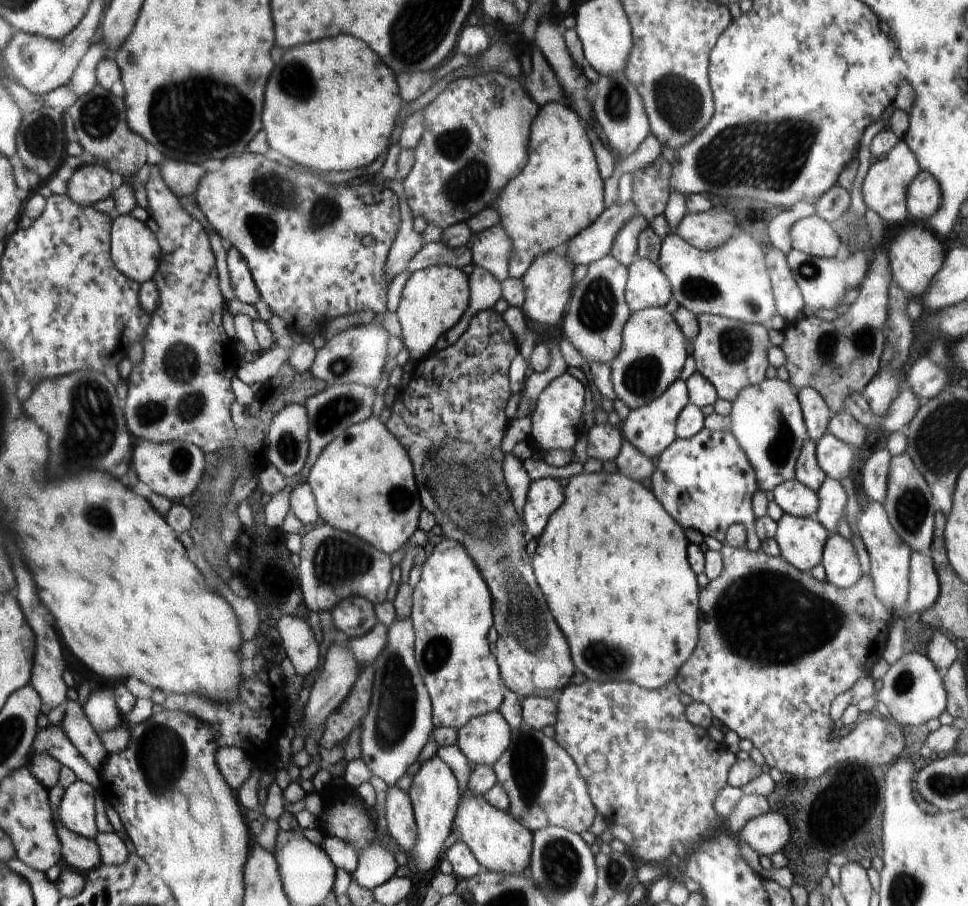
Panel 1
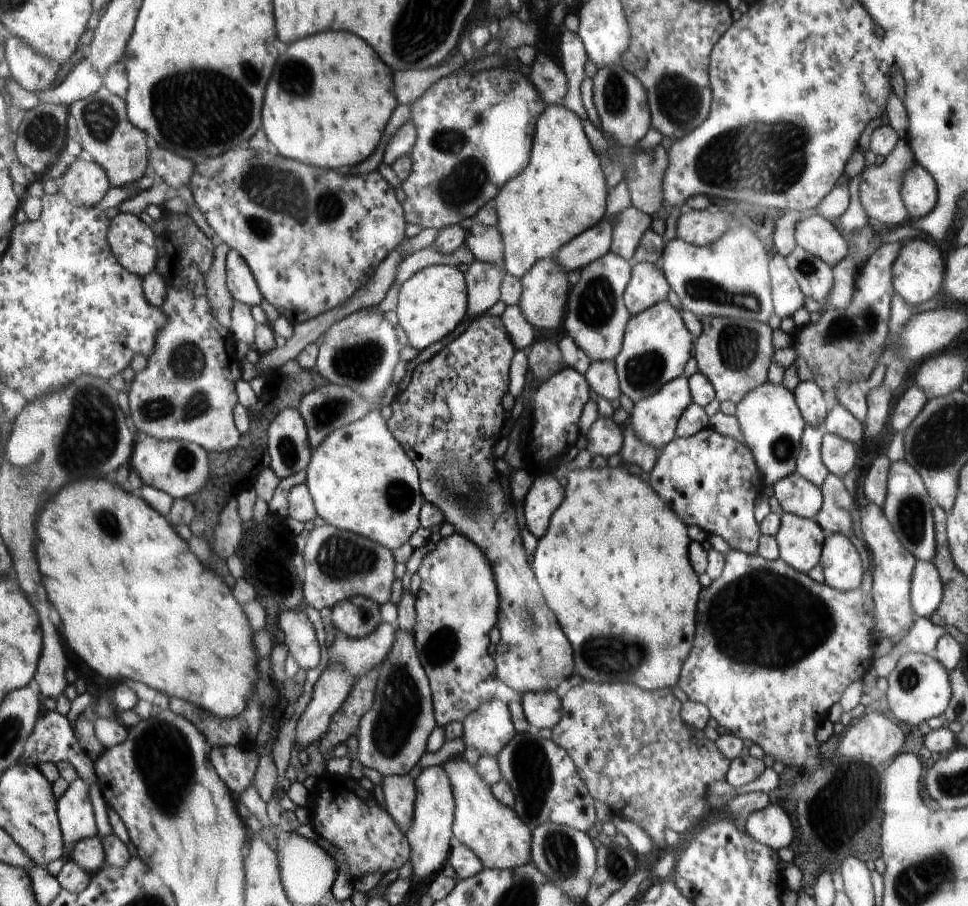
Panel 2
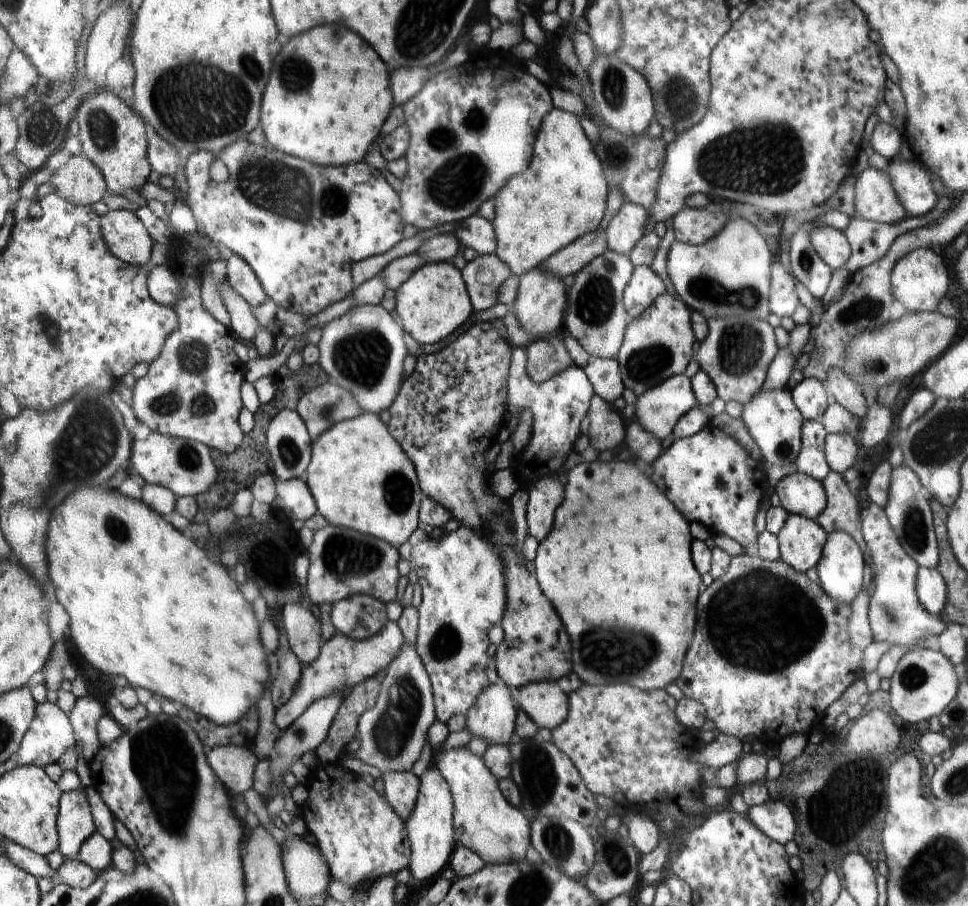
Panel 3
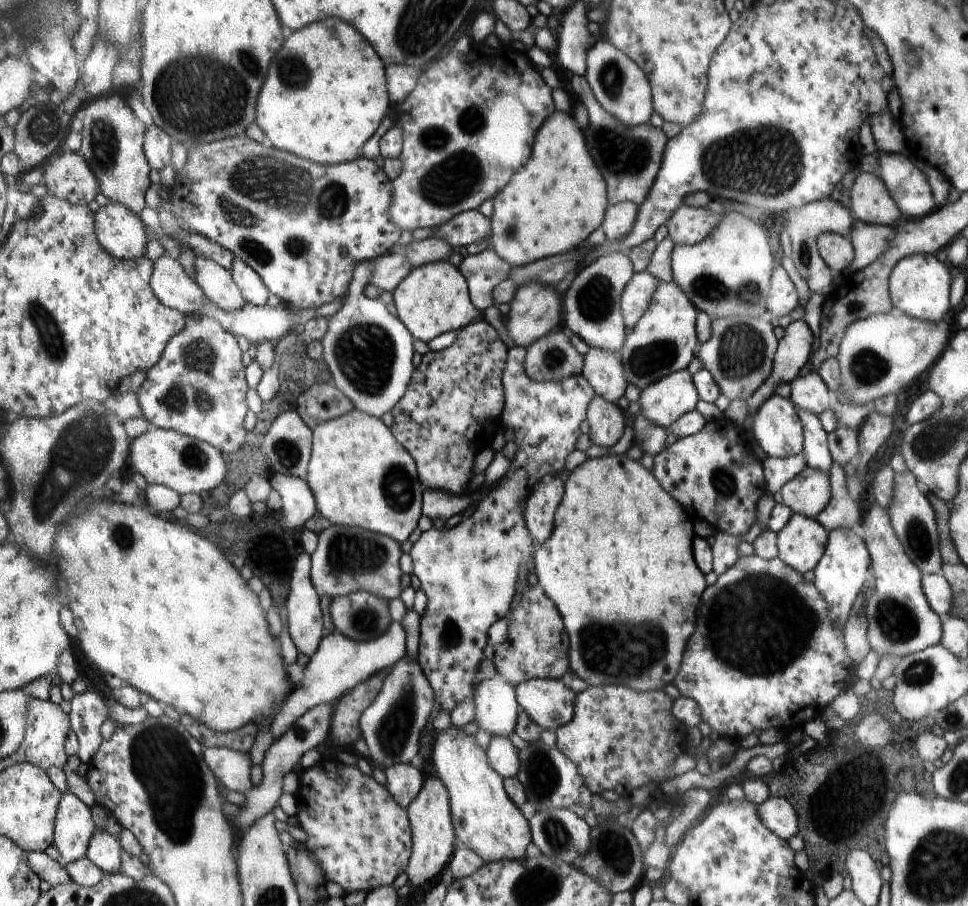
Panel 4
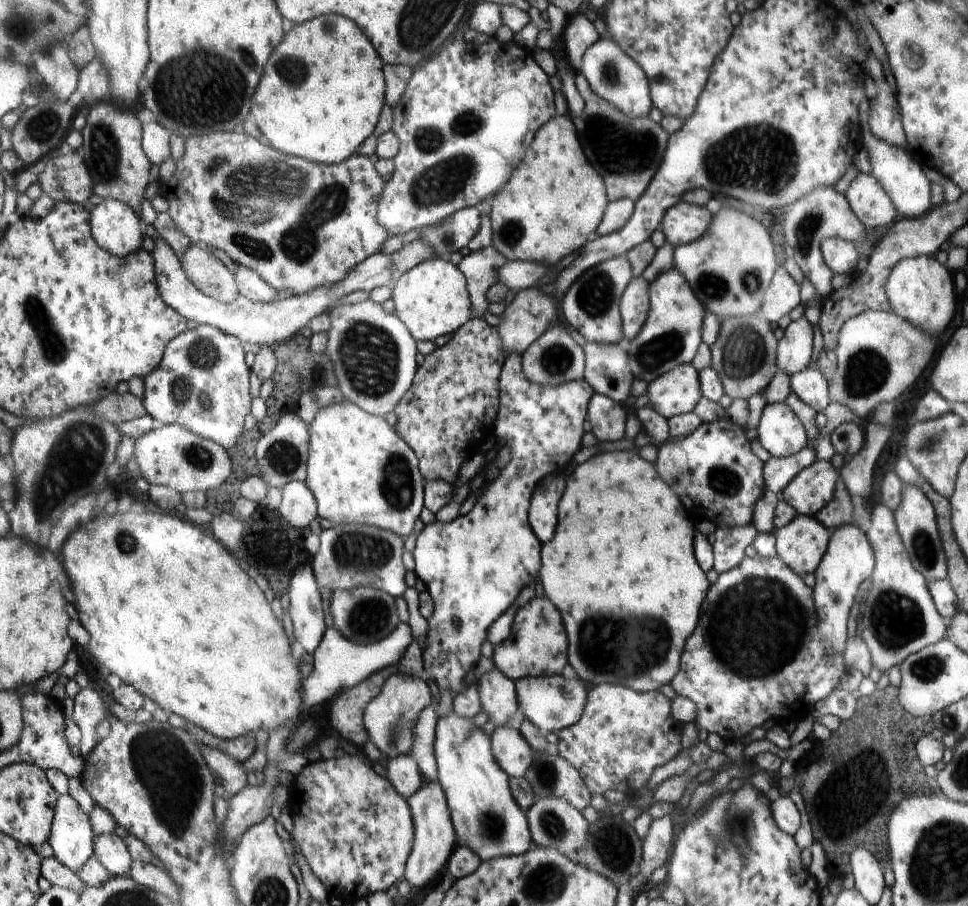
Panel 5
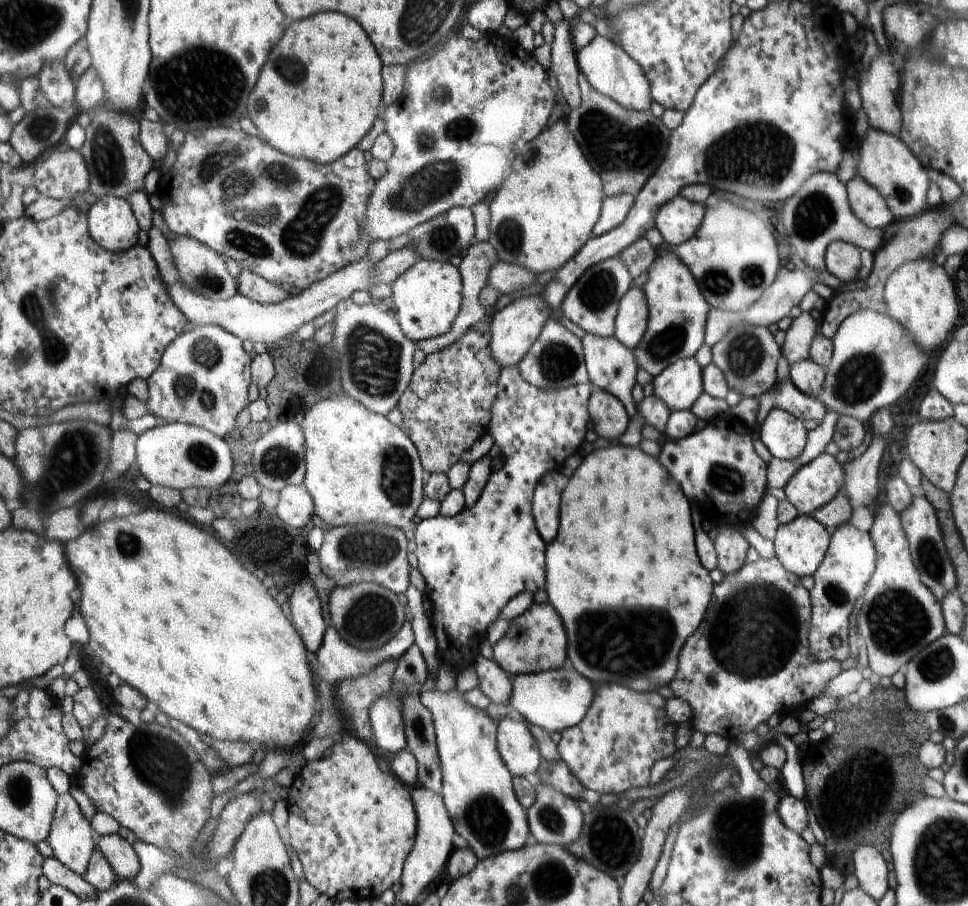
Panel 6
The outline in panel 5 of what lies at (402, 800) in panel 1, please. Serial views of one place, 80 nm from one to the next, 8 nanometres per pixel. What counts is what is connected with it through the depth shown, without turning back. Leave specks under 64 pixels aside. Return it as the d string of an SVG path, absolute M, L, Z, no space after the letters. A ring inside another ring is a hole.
M400 754L400 756L396 756L384 763L386 770L388 770L388 780L394 784L394 788L406 800L409 800L410 796L424 785L423 776L411 755L404 756L404 754Z

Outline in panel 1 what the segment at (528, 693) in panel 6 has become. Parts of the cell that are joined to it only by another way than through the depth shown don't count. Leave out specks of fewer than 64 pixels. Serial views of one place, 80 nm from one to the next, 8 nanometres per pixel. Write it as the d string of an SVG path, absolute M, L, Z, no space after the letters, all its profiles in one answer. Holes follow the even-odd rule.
M526 696L521 700L521 708L523 723L536 731L557 723L558 706L550 698Z

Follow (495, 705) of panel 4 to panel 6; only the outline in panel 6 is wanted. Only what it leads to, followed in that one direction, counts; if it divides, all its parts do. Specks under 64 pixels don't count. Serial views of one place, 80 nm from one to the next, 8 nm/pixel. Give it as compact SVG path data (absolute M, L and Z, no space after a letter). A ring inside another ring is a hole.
M479 654L476 657L475 667L479 686L489 696L494 704L509 704L512 692L512 679L510 674L504 672L494 661Z

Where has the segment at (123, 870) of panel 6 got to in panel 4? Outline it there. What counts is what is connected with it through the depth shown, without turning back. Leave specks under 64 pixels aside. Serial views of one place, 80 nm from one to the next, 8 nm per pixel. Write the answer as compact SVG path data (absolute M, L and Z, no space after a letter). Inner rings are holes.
M99 830L91 842L87 858L100 866L107 874L118 874L118 872L122 873L125 854L126 850L120 837Z

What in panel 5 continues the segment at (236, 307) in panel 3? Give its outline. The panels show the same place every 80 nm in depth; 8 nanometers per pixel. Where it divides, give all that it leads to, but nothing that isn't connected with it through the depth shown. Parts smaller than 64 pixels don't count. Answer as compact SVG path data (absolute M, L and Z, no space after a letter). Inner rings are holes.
M191 244L180 260L190 280L207 296L221 302L239 298L236 276L211 248Z

